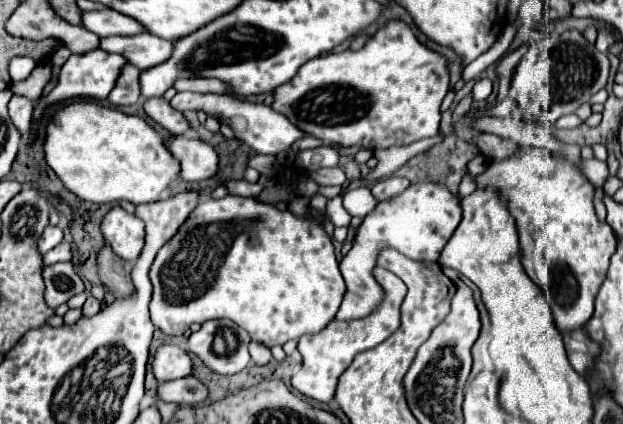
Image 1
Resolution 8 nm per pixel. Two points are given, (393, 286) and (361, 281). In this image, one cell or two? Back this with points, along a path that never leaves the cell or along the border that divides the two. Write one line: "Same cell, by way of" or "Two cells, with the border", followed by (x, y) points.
Two cells, with the border (343, 321), (366, 317), (380, 303), (384, 291), (379, 284), (376, 284), (376, 279), (372, 276), (372, 270), (377, 265)

